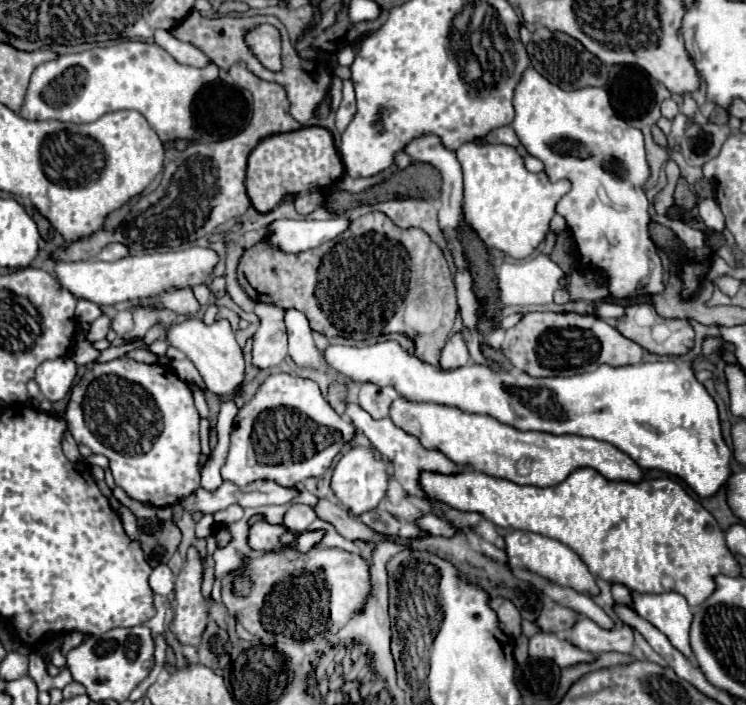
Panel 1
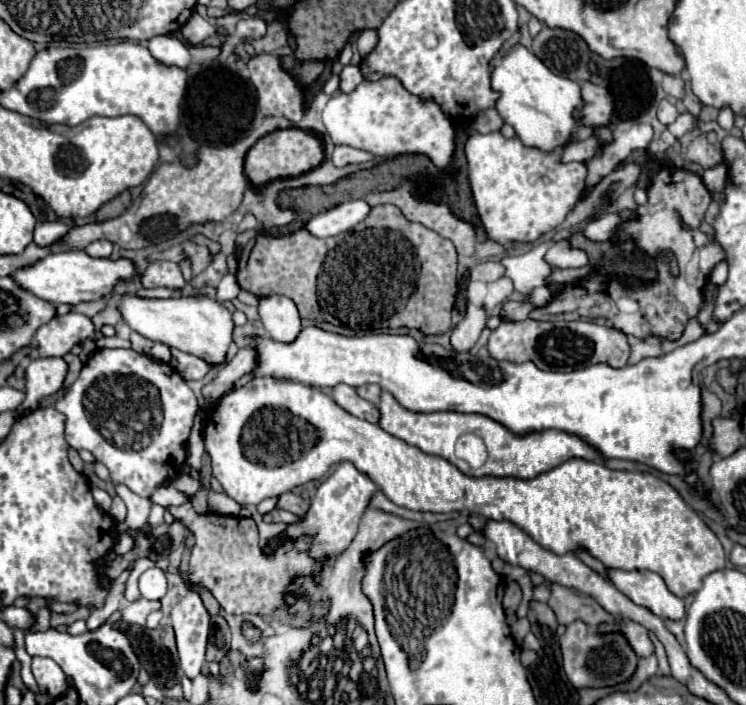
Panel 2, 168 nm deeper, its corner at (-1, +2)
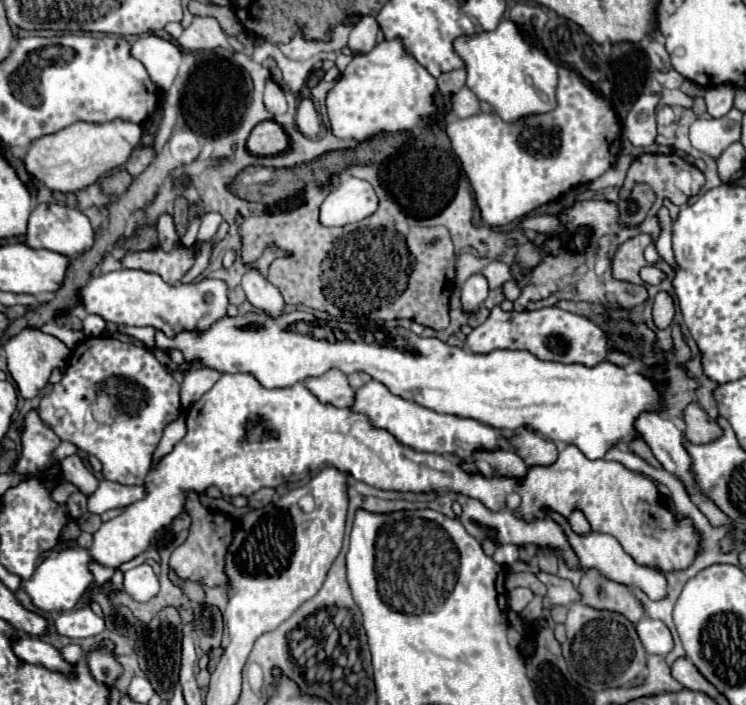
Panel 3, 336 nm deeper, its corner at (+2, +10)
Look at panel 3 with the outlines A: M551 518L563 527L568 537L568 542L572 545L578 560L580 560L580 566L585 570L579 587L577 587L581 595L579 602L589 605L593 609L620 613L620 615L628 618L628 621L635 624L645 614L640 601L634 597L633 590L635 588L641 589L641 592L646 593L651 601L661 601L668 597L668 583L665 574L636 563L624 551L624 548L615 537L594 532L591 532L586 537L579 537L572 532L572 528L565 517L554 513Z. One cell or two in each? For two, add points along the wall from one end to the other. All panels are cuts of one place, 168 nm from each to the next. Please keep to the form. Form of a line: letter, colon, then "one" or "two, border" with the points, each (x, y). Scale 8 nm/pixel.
A: two, border (585, 570), (594, 568), (610, 580), (625, 584), (632, 590)

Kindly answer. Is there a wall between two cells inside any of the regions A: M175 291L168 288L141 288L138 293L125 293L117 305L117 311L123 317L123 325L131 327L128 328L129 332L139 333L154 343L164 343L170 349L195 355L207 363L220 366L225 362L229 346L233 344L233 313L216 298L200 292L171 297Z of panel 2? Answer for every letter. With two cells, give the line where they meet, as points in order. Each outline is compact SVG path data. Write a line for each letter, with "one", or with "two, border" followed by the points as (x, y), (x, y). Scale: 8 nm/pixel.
A: two, border (137, 294), (146, 298), (170, 297)

